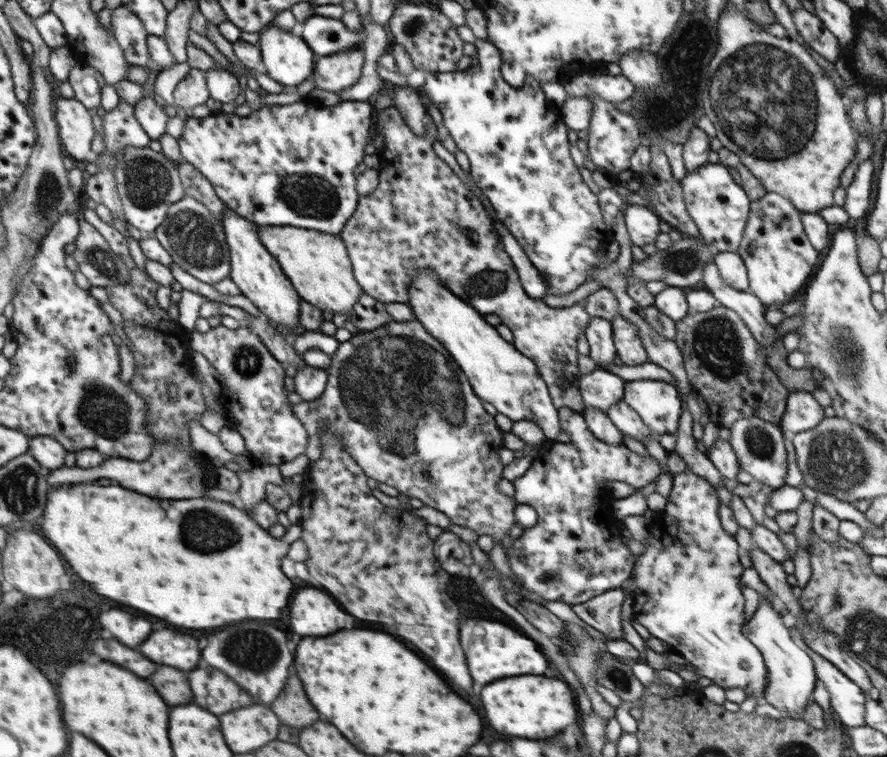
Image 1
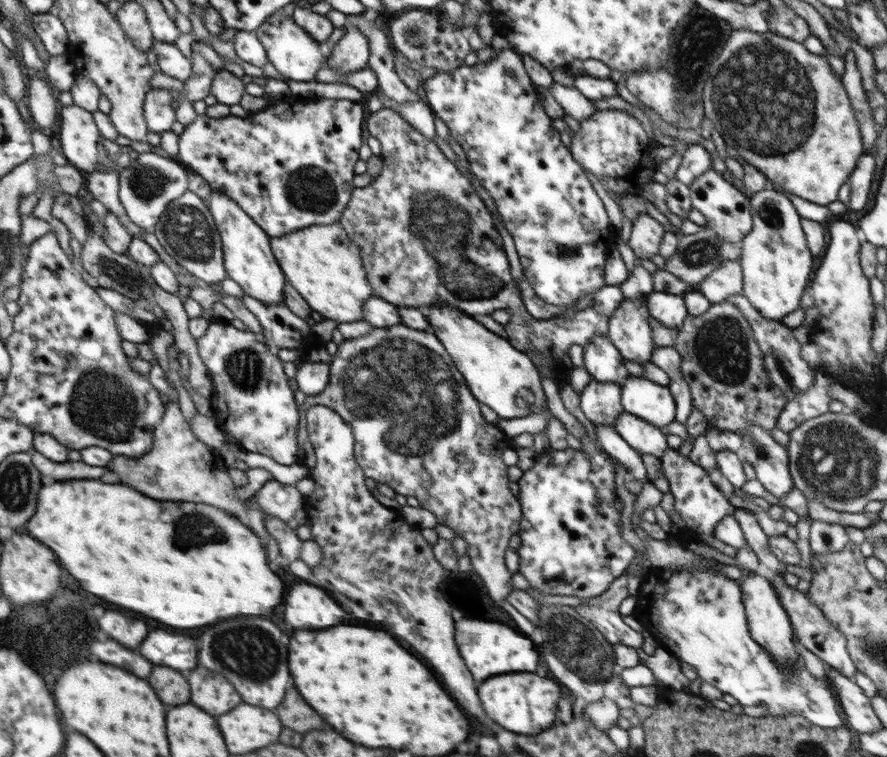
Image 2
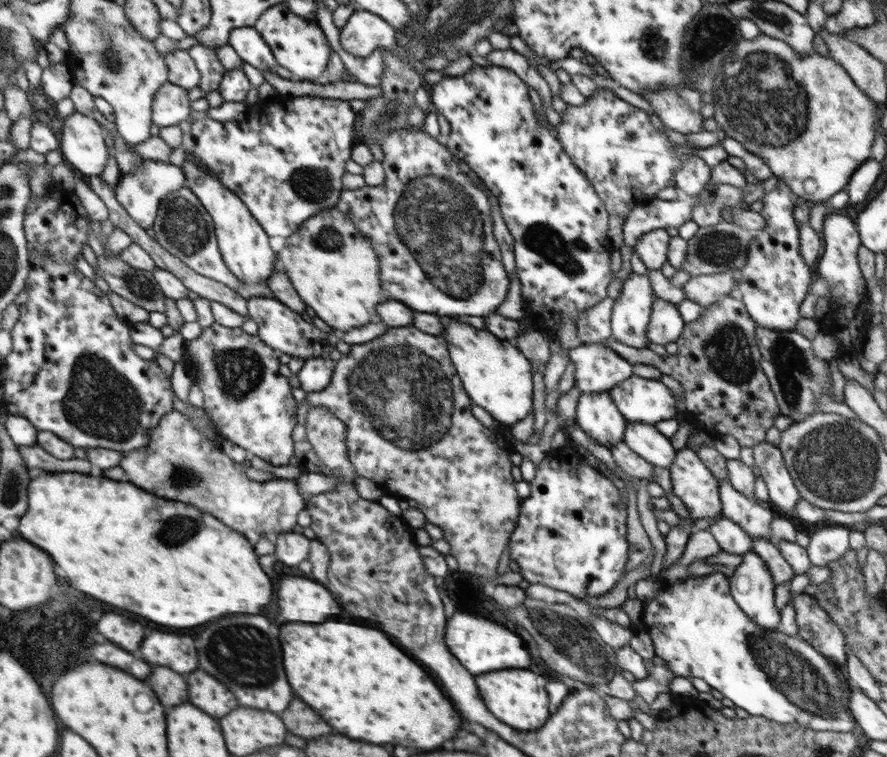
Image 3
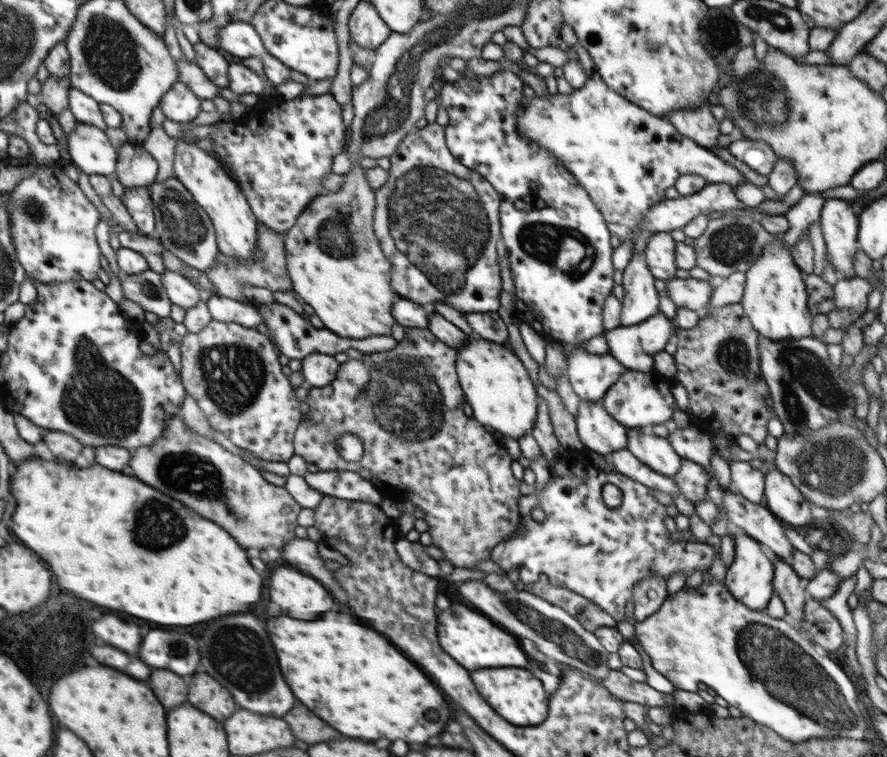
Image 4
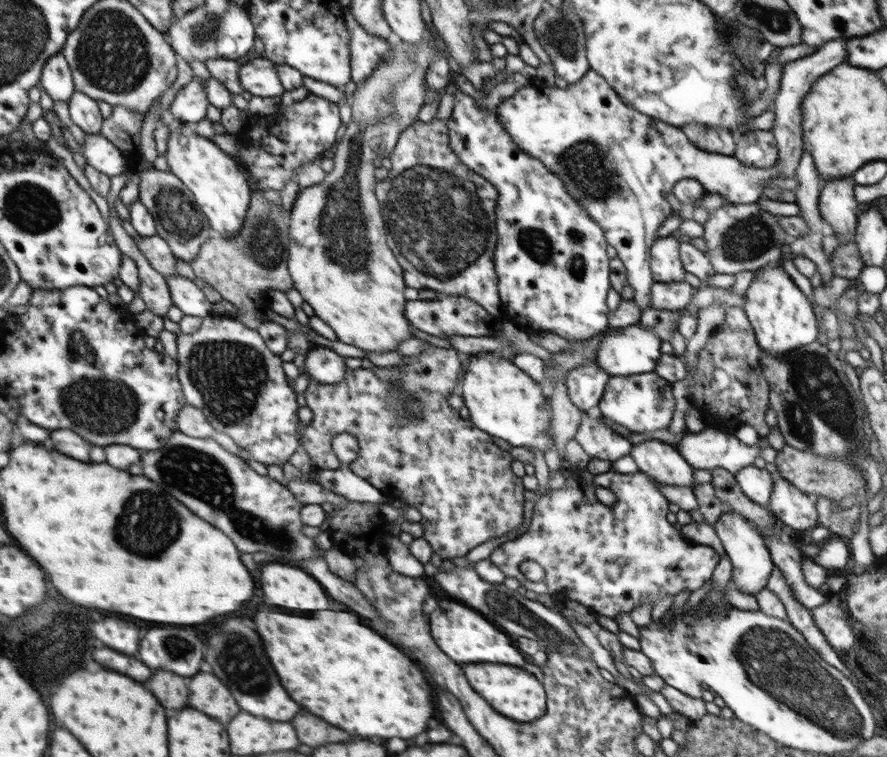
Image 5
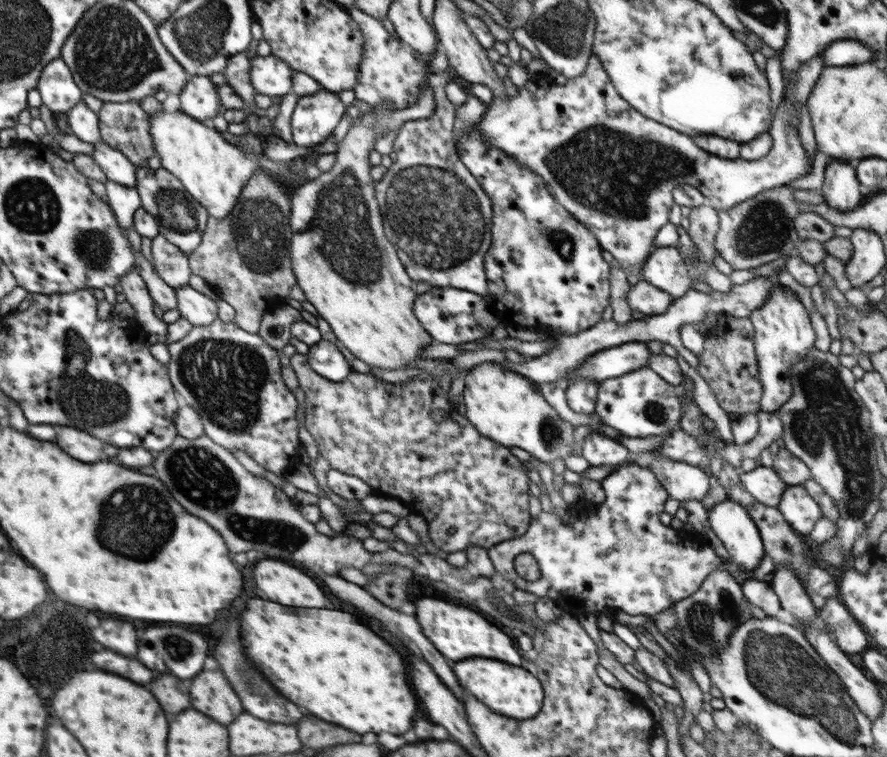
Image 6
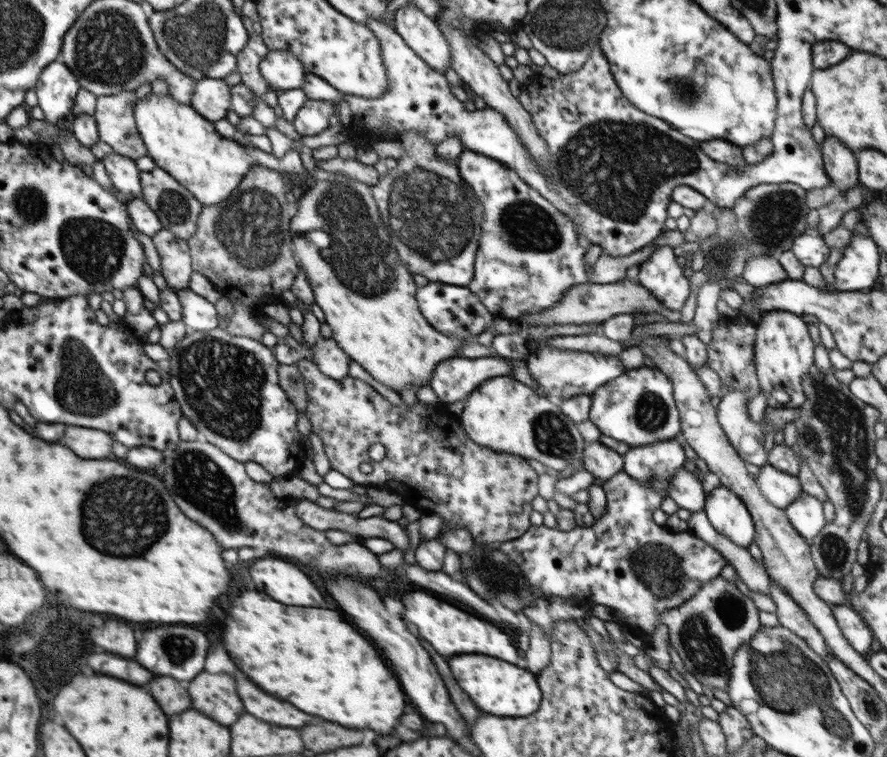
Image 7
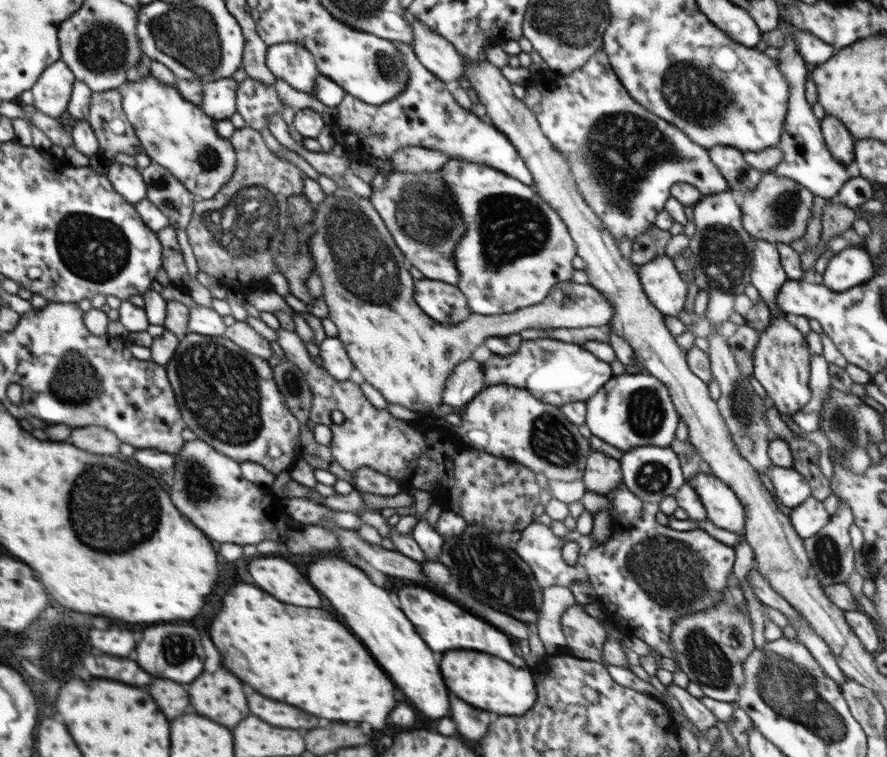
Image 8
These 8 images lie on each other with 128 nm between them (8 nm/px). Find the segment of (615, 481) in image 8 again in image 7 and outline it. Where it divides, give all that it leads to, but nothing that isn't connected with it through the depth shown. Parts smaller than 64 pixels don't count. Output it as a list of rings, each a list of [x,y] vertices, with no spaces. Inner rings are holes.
[[[600,441],[587,443],[582,460],[585,470],[600,485],[623,470],[623,456]]]

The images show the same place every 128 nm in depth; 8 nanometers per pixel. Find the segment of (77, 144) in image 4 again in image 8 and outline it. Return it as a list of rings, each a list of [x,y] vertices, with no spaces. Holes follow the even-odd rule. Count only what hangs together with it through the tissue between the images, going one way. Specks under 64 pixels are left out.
[[[110,162],[106,175],[115,190],[133,205],[147,198],[147,183],[136,167]]]

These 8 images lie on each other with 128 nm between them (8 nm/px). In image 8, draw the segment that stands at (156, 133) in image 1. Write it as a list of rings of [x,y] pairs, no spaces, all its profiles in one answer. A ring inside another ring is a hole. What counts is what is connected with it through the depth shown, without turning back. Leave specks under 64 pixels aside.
[[[233,77],[203,83],[201,105],[207,115],[226,120],[238,112],[238,86]]]

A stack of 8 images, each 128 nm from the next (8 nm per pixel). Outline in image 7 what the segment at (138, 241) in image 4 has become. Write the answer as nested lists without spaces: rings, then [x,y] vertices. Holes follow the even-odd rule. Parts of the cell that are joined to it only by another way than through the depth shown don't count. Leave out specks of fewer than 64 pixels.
[[[162,229],[153,236],[153,243],[160,257],[160,270],[167,286],[173,290],[188,288],[193,270],[187,241]]]

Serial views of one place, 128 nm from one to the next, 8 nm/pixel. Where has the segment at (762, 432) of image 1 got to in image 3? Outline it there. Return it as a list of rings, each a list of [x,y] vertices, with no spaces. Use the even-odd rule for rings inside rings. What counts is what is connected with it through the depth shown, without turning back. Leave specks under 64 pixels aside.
[[[768,441],[756,443],[753,447],[755,465],[760,469],[762,480],[768,487],[768,502],[780,508],[787,518],[794,516],[797,502],[801,499],[789,474],[781,450]]]

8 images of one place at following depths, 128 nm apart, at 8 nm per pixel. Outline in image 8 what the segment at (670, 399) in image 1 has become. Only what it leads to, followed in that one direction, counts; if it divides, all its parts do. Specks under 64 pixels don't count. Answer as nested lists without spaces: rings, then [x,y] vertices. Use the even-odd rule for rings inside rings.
[[[628,370],[613,376],[588,401],[585,424],[594,436],[624,453],[639,446],[670,447],[680,420],[669,390],[658,378]]]

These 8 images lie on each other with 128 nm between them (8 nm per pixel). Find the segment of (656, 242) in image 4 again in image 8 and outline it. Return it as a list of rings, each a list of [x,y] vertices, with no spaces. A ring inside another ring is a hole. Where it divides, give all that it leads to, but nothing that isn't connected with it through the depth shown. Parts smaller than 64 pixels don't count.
[[[660,255],[646,264],[636,268],[639,282],[650,299],[650,302],[665,316],[678,316],[685,308],[687,301],[687,282],[682,274],[676,270],[672,258]]]

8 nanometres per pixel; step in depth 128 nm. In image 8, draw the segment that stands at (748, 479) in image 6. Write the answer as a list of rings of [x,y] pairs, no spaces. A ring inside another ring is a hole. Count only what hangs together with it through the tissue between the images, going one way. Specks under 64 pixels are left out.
[[[774,465],[770,468],[768,477],[774,485],[776,498],[780,500],[780,504],[784,504],[788,508],[796,508],[811,496],[808,482],[793,468],[786,469]]]

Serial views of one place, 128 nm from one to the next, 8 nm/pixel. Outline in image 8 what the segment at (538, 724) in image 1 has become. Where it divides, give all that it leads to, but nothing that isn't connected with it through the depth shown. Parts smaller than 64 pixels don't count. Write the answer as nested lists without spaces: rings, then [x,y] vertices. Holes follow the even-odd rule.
[[[454,650],[454,652],[446,652],[440,664],[442,676],[446,686],[464,702],[482,708],[482,710],[490,710],[502,716],[520,716],[528,712],[537,699],[537,690],[535,680],[532,678],[528,670],[522,668],[514,668],[512,664],[494,658],[490,654],[482,654],[482,652],[472,652],[472,650]]]

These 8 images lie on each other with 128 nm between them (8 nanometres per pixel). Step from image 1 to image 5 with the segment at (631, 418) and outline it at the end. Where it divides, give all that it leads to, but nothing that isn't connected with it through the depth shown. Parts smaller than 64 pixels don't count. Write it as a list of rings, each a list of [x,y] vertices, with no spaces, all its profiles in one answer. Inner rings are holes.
[[[651,439],[633,445],[629,455],[636,461],[639,471],[652,478],[662,486],[676,486],[676,488],[690,488],[693,485],[693,467],[686,459],[668,443]]]

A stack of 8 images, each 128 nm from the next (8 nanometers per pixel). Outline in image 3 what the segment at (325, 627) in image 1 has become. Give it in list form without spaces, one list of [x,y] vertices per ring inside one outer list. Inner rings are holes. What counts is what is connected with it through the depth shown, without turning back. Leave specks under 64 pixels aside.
[[[284,576],[278,584],[276,598],[280,614],[288,622],[322,624],[330,616],[340,614],[338,602],[330,596],[327,588],[298,576]]]

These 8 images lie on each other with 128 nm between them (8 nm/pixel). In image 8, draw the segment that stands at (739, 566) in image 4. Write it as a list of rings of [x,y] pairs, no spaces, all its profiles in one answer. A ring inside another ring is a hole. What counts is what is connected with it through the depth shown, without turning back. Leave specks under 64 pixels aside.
[[[698,473],[688,483],[702,501],[707,520],[718,528],[744,534],[744,505],[732,489],[710,473]]]

